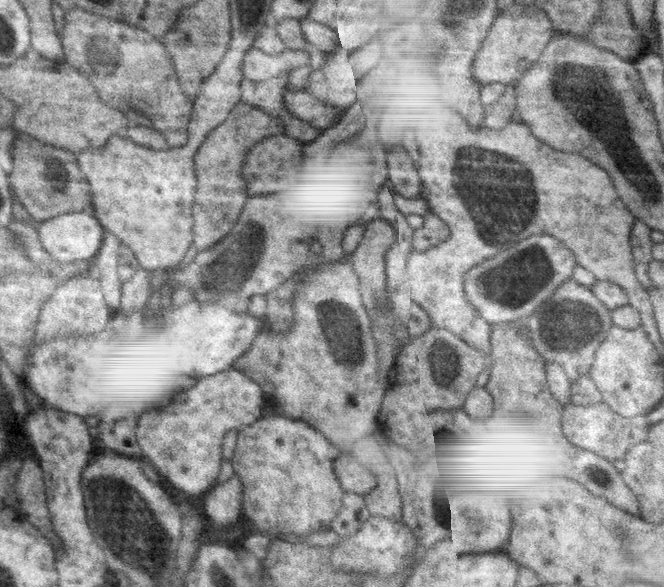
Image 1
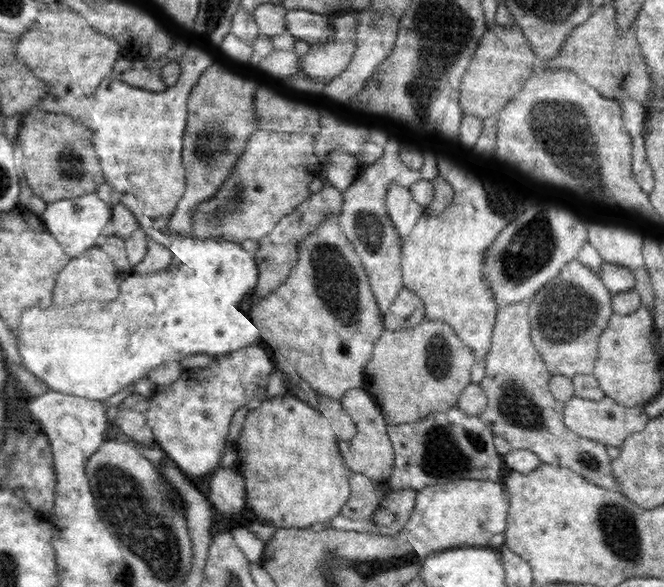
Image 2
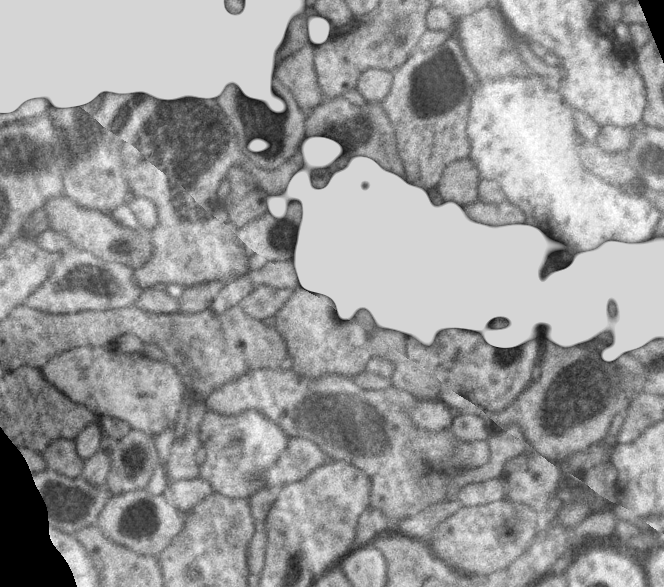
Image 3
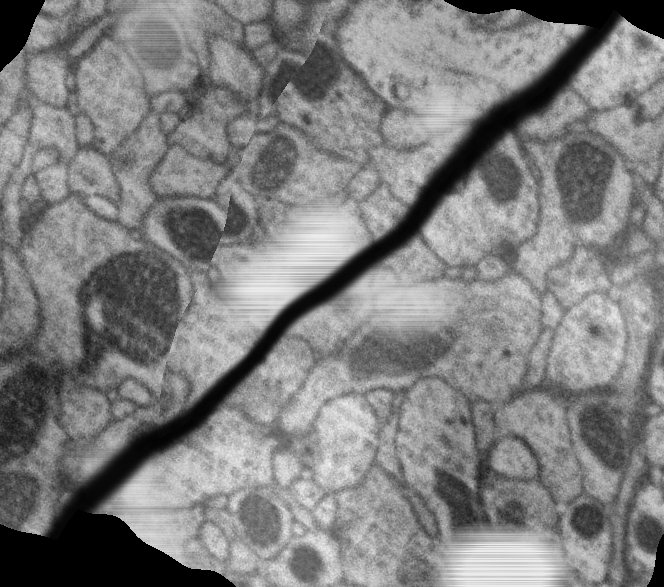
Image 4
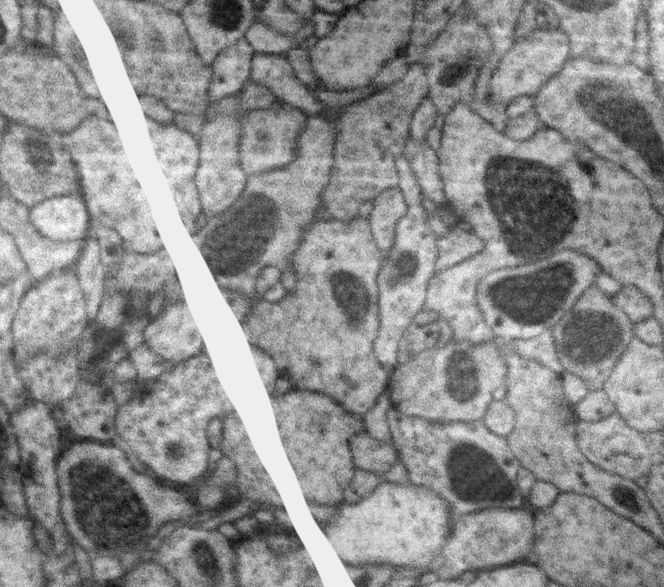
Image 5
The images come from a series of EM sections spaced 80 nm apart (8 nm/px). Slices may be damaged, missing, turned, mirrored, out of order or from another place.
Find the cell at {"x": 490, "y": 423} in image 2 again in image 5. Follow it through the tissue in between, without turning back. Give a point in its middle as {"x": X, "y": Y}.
{"x": 544, "y": 441}

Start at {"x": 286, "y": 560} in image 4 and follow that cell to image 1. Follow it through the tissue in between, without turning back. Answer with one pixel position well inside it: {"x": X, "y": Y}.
{"x": 199, "y": 42}

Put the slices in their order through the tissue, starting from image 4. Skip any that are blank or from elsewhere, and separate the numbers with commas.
4, 3, 5, 1, 2

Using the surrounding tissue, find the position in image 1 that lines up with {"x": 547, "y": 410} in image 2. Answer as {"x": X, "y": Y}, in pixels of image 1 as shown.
{"x": 548, "y": 418}

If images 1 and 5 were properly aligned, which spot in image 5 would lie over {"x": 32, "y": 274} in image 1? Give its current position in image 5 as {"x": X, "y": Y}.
{"x": 13, "y": 260}

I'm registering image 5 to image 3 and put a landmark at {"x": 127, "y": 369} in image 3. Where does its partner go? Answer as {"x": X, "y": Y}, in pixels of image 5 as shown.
{"x": 376, "y": 55}

